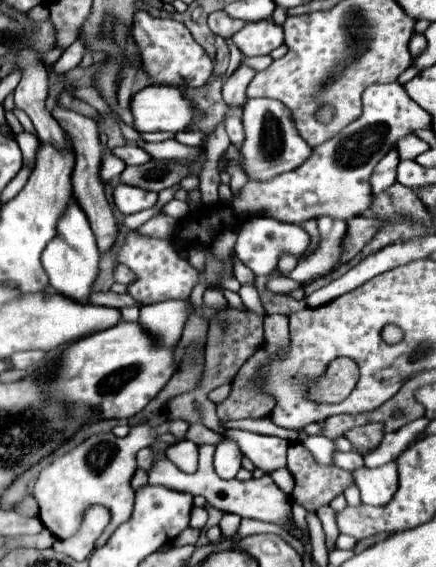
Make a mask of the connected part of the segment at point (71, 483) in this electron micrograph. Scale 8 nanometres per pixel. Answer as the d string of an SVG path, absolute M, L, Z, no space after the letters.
M165 422L159 428L149 428L145 424L133 426L131 432L125 438L117 438L115 434L97 434L87 438L81 446L65 452L57 460L53 460L51 466L47 466L39 480L33 486L33 496L39 502L39 518L45 524L45 528L57 536L57 538L69 538L75 534L81 514L91 504L103 504L111 512L111 520L103 534L97 538L95 548L103 546L107 538L113 534L113 530L119 526L119 522L125 522L133 510L133 488L131 488L131 476L137 470L135 454L141 448L147 448L155 442L159 434L165 434Z

